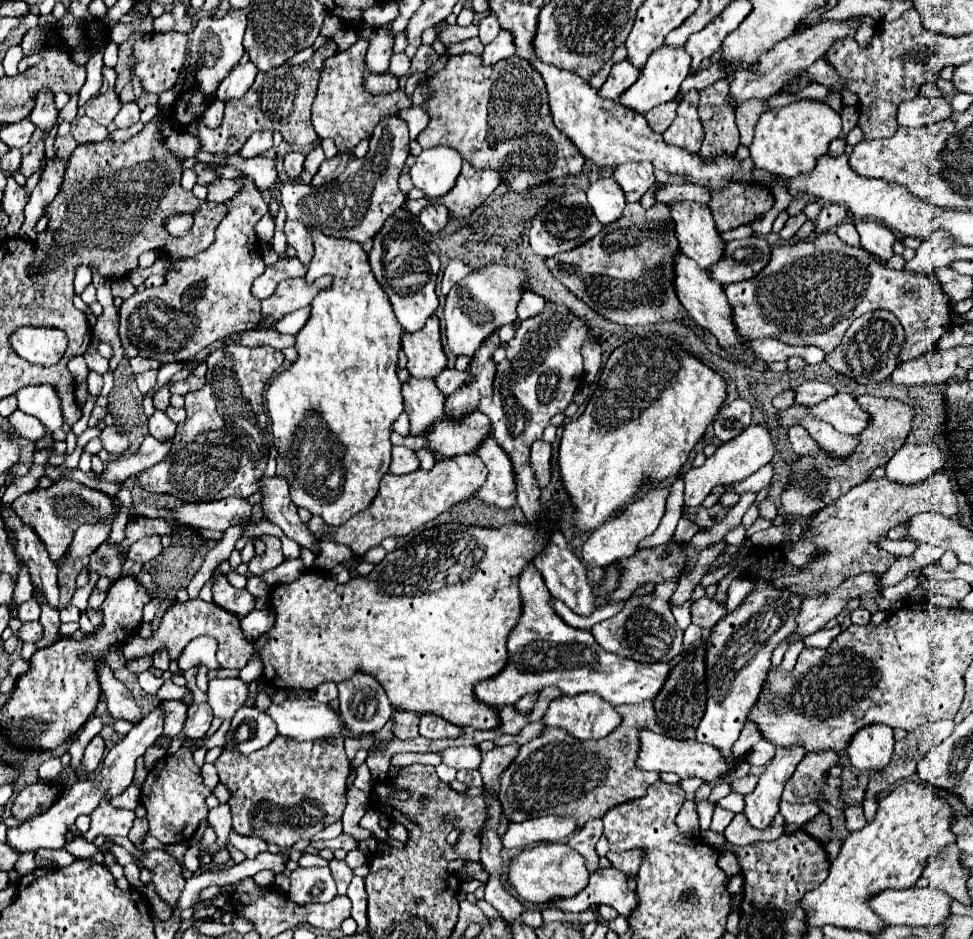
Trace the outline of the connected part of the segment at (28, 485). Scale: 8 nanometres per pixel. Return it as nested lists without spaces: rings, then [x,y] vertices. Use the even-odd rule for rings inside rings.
[[[33,464],[27,475],[15,478],[8,486],[2,497],[2,504],[9,505],[23,493],[33,491],[38,488],[38,482],[41,477],[46,475],[44,465]]]

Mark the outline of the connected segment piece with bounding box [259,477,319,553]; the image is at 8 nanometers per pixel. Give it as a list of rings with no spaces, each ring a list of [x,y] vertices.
[[[261,477],[259,479],[259,491],[263,495],[261,499],[261,505],[263,505],[263,513],[265,517],[279,525],[283,529],[283,533],[297,541],[301,547],[307,547],[311,549],[313,553],[317,553],[315,549],[315,543],[319,541],[317,537],[313,537],[309,531],[307,531],[307,525],[299,519],[297,515],[297,507],[295,503],[291,501],[291,495],[289,495],[289,485],[285,479],[281,477]]]

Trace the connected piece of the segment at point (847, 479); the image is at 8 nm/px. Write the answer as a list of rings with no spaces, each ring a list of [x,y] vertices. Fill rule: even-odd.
[[[863,395],[857,397],[859,407],[869,413],[869,425],[863,433],[857,435],[857,447],[853,453],[849,453],[843,459],[829,457],[829,451],[817,449],[815,455],[803,455],[791,463],[789,473],[789,485],[781,491],[781,503],[785,515],[793,519],[811,517],[813,513],[819,513],[821,509],[829,507],[833,501],[837,501],[843,493],[851,491],[855,485],[861,485],[871,477],[871,473],[877,467],[885,467],[887,461],[895,455],[895,451],[905,443],[905,437],[911,429],[913,409],[897,399],[883,399],[883,397],[871,397]]]

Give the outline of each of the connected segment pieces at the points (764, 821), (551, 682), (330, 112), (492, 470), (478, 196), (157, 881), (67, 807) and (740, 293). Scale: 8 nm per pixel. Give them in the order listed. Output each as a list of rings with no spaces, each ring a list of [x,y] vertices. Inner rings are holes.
[[[801,745],[777,747],[775,757],[765,767],[759,783],[751,795],[745,797],[745,817],[755,829],[767,829],[775,813],[779,811],[779,801],[785,781],[793,775],[797,763],[805,757]]]
[[[529,563],[519,577],[519,591],[523,611],[509,633],[509,657],[505,667],[475,685],[477,701],[489,707],[515,705],[527,693],[539,693],[545,687],[557,687],[563,695],[597,693],[611,705],[641,703],[653,699],[665,677],[669,675],[671,663],[637,663],[621,655],[607,653],[589,631],[569,627],[551,607],[551,595],[545,587],[541,571]]]
[[[357,39],[347,51],[337,51],[329,57],[321,71],[317,97],[313,101],[313,127],[321,139],[331,137],[339,151],[353,151],[359,141],[371,137],[373,127],[381,117],[391,117],[399,109],[411,107],[411,99],[405,95],[404,89],[398,88],[387,95],[369,95],[363,91],[367,47],[369,43],[365,39]]]
[[[489,433],[477,447],[475,455],[481,457],[481,461],[487,465],[489,475],[485,485],[477,491],[475,497],[501,507],[511,509],[517,505],[517,481],[515,481],[515,469],[509,459],[509,455],[503,451],[503,447],[497,443],[493,433]]]
[[[467,161],[463,163],[461,175],[457,177],[455,187],[439,199],[419,199],[419,201],[407,201],[409,209],[413,209],[413,213],[419,215],[421,209],[425,209],[427,205],[433,203],[441,203],[449,209],[449,215],[455,219],[469,219],[469,215],[481,207],[481,203],[495,191],[495,187],[501,183],[501,175],[497,171],[491,169],[483,169],[477,171],[473,169]]]
[[[161,849],[149,851],[149,855],[143,859],[143,865],[153,871],[151,881],[157,889],[159,897],[175,909],[179,893],[185,885],[185,879],[181,875],[181,865]]]
[[[161,709],[151,711],[147,717],[143,717],[103,759],[101,769],[93,775],[93,779],[87,781],[77,781],[75,785],[71,785],[69,789],[65,789],[65,793],[53,803],[51,809],[47,809],[45,813],[31,817],[29,821],[21,823],[19,827],[9,827],[7,829],[7,845],[11,849],[15,849],[17,853],[27,853],[27,851],[35,851],[35,849],[61,849],[65,845],[65,835],[67,829],[75,823],[75,819],[79,815],[91,815],[99,803],[105,799],[109,801],[111,797],[123,793],[131,781],[133,781],[133,773],[135,773],[135,759],[141,757],[145,753],[145,749],[149,745],[153,745],[157,741],[157,737],[163,735],[163,713]]]
[[[827,231],[823,235],[817,235],[815,239],[799,241],[797,245],[783,245],[773,249],[771,261],[757,273],[757,277],[749,281],[729,283],[725,285],[725,295],[729,299],[729,305],[733,309],[733,325],[741,339],[753,341],[759,337],[773,337],[787,345],[815,345],[823,349],[825,353],[833,351],[837,343],[841,343],[841,337],[845,335],[847,327],[853,323],[853,319],[877,311],[887,309],[897,315],[905,329],[905,349],[901,353],[901,361],[915,359],[927,351],[933,351],[941,335],[951,329],[951,309],[949,301],[945,299],[945,293],[941,293],[941,287],[933,277],[917,277],[917,273],[909,271],[893,271],[885,265],[873,261],[873,257],[863,251],[861,247],[851,247],[843,243],[835,231]],[[905,289],[917,289],[917,297],[905,295]]]

